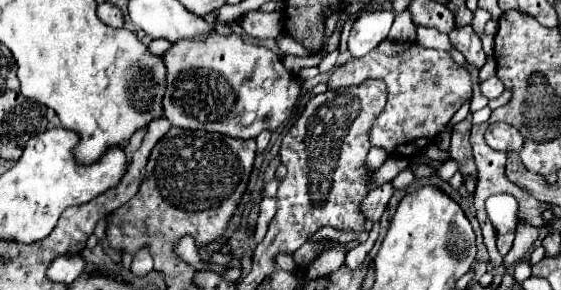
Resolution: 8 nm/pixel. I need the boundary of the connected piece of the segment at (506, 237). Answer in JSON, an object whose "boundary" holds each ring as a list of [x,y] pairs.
{"boundary":[[[509,193],[491,195],[487,199],[487,215],[489,215],[489,219],[491,219],[491,223],[497,231],[497,249],[503,257],[513,247],[515,229],[517,229],[517,223],[519,223],[517,213],[519,213],[519,203]]]}

